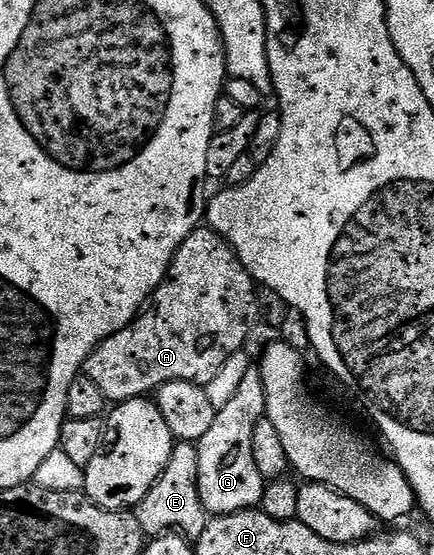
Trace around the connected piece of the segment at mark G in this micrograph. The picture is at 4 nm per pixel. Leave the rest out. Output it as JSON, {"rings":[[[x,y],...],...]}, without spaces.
{"rings":[[[250,369],[239,385],[239,393],[218,407],[215,422],[200,441],[195,444],[199,453],[199,497],[210,516],[230,515],[247,511],[260,504],[265,492],[266,479],[255,465],[255,453],[251,453],[251,437],[255,425],[265,418],[265,390],[260,370]]]}

